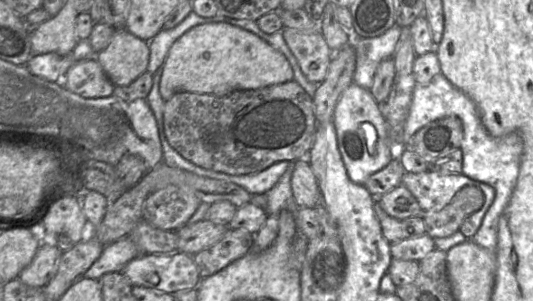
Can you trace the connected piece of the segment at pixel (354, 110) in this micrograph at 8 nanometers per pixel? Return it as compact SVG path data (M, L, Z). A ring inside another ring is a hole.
M354 82L350 84L343 91L336 105L333 124L337 134L339 152L348 177L354 183L364 186L370 175L383 169L393 158L400 160L404 146L392 141L382 108L375 101L370 90Z

